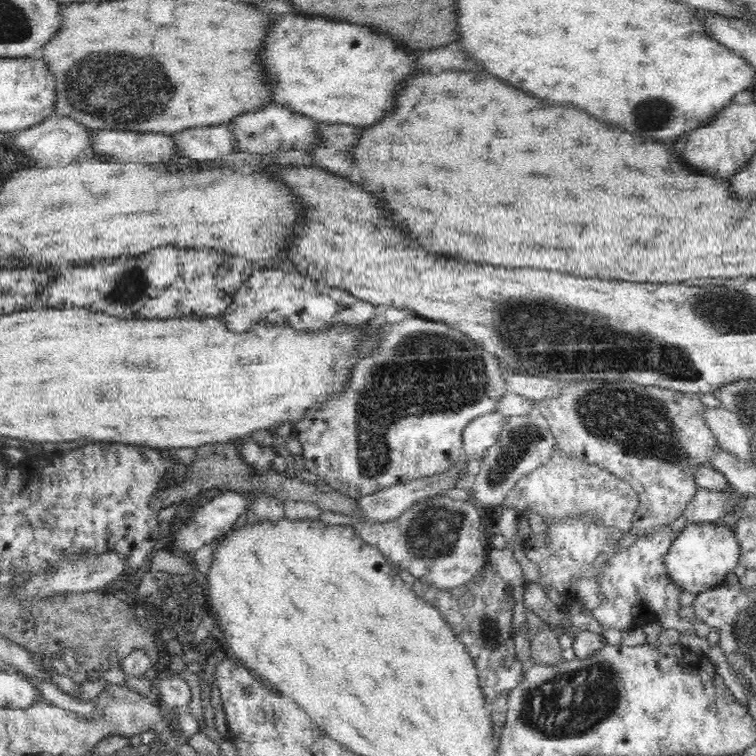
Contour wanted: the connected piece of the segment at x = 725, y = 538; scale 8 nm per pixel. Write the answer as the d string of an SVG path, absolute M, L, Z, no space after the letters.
M712 521L688 522L672 544L667 557L667 568L672 581L688 593L702 593L725 584L726 576L740 565L743 546L736 537L734 526L723 526Z

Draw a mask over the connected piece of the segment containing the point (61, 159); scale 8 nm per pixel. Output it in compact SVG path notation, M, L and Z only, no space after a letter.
M62 115L50 116L43 124L38 127L28 129L28 132L18 131L16 142L28 157L34 158L36 167L64 167L68 164L86 159L93 154L94 146L93 130L86 127L76 119Z

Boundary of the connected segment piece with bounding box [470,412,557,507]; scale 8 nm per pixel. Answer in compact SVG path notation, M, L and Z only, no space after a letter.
M540 412L530 416L509 417L508 424L498 436L498 442L480 458L480 470L471 479L470 488L474 499L478 501L479 506L500 505L517 480L543 465L556 447L556 437L550 429L550 423Z

